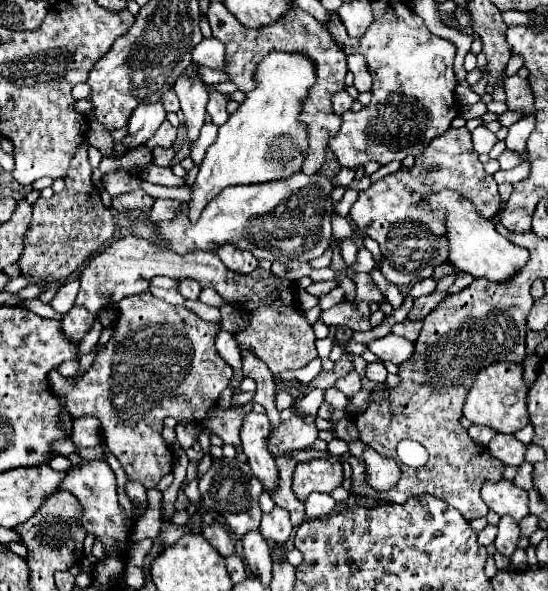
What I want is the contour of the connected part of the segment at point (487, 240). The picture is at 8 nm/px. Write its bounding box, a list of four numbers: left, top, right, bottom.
[421,191,529,283]

